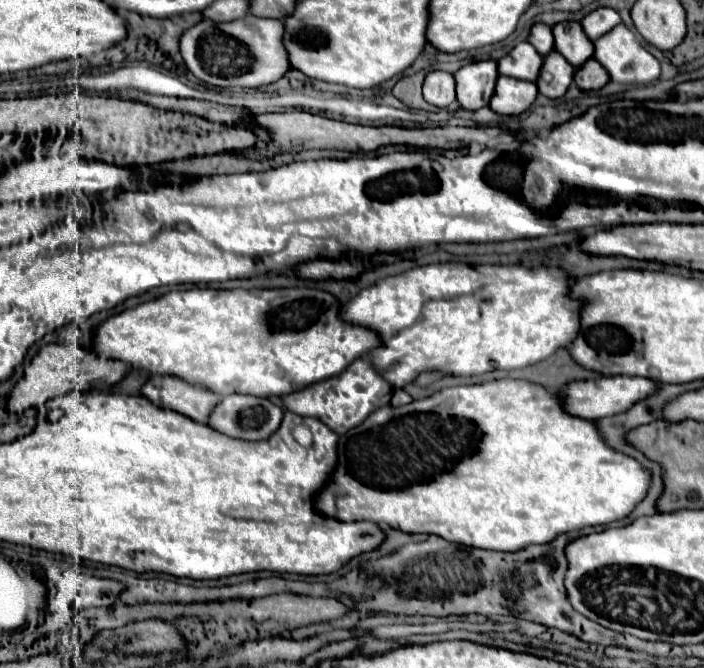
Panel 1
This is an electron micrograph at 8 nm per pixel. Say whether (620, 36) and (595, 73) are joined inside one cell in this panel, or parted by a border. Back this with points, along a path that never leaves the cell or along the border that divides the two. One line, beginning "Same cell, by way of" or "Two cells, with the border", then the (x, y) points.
Two cells, with the border (594, 57), (595, 60), (598, 60), (603, 65), (603, 68), (607, 69), (607, 72), (611, 77), (611, 81)

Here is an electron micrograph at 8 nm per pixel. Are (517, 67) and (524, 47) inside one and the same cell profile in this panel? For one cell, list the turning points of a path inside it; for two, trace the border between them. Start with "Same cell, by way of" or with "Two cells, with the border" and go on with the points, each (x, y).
Same cell, by way of (528, 59)

